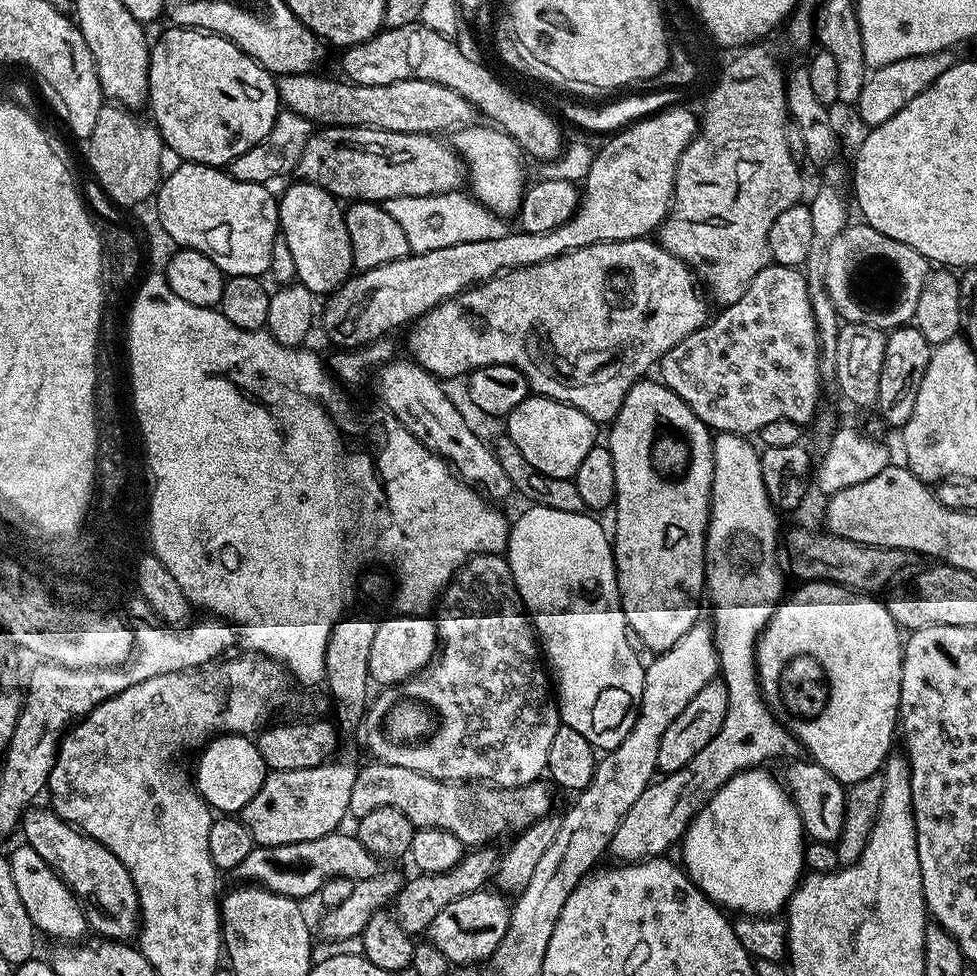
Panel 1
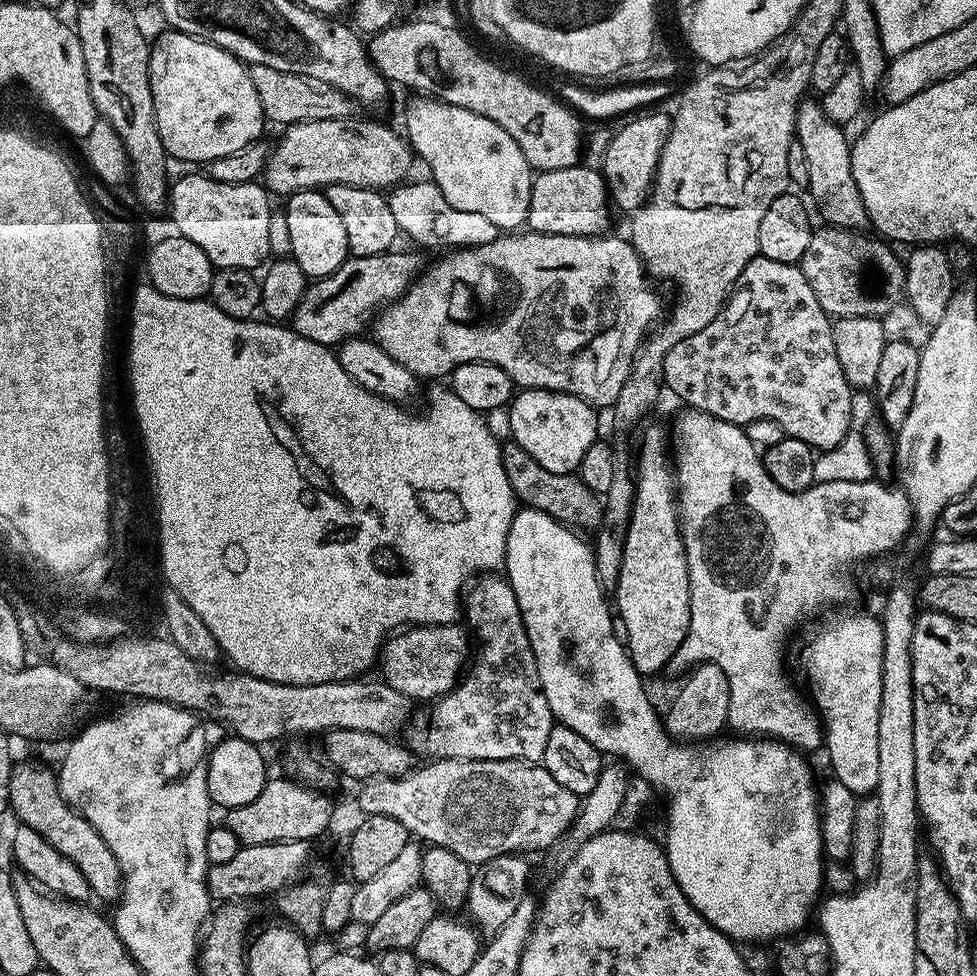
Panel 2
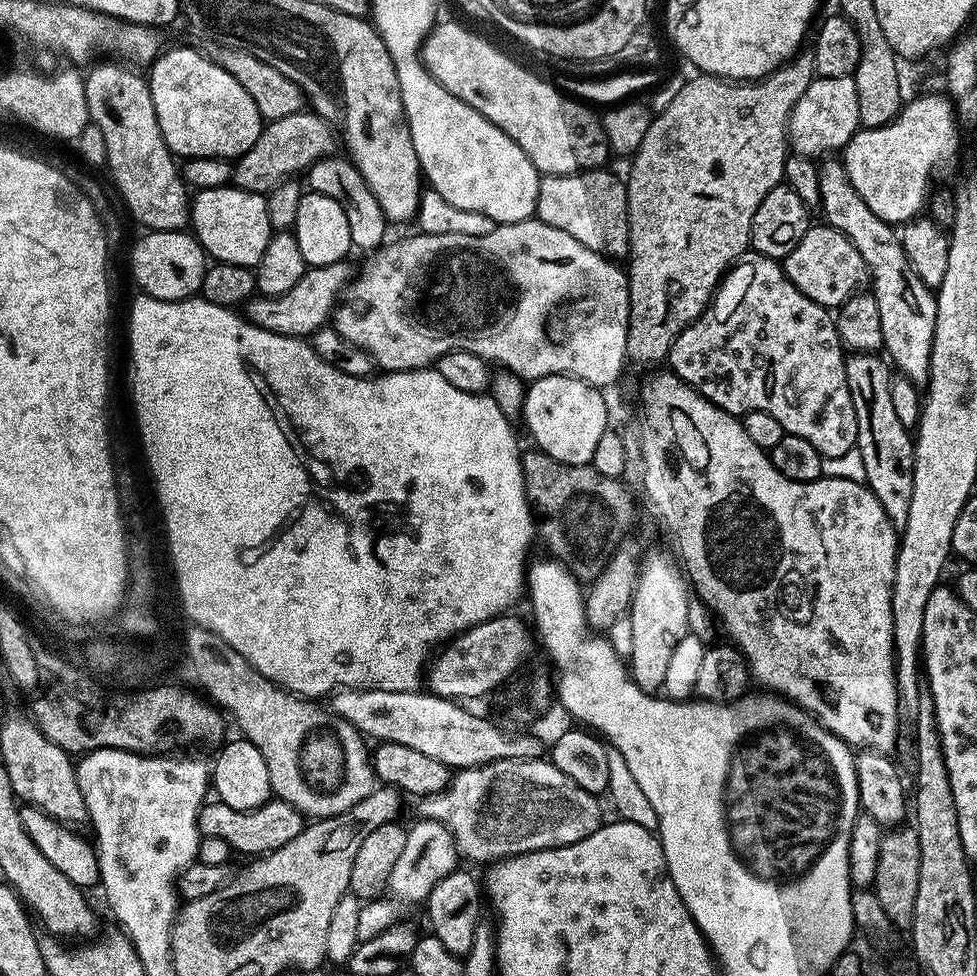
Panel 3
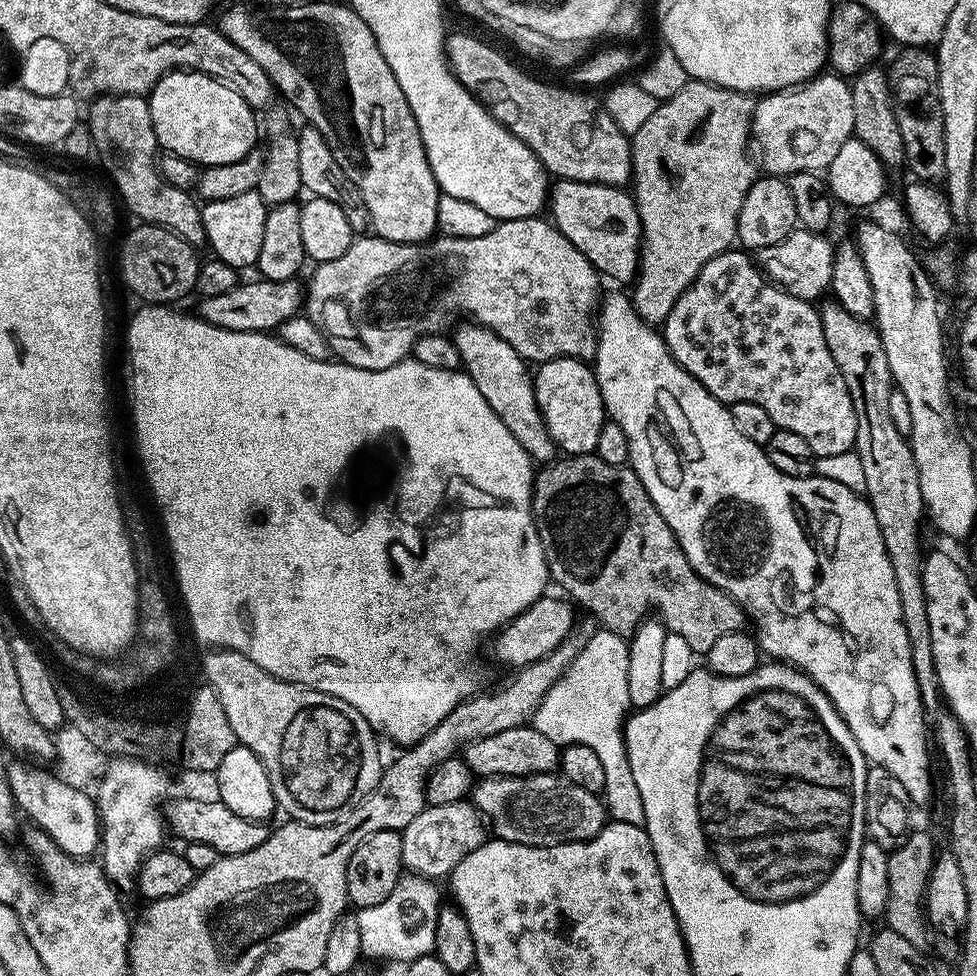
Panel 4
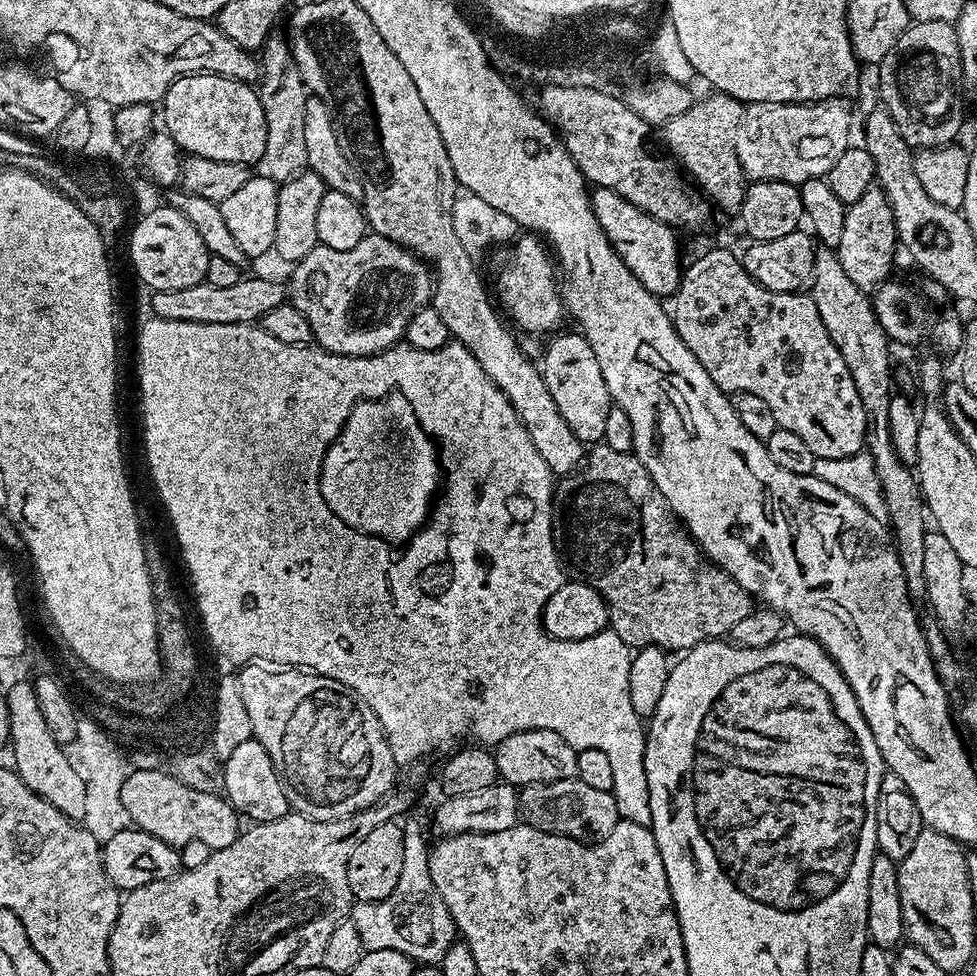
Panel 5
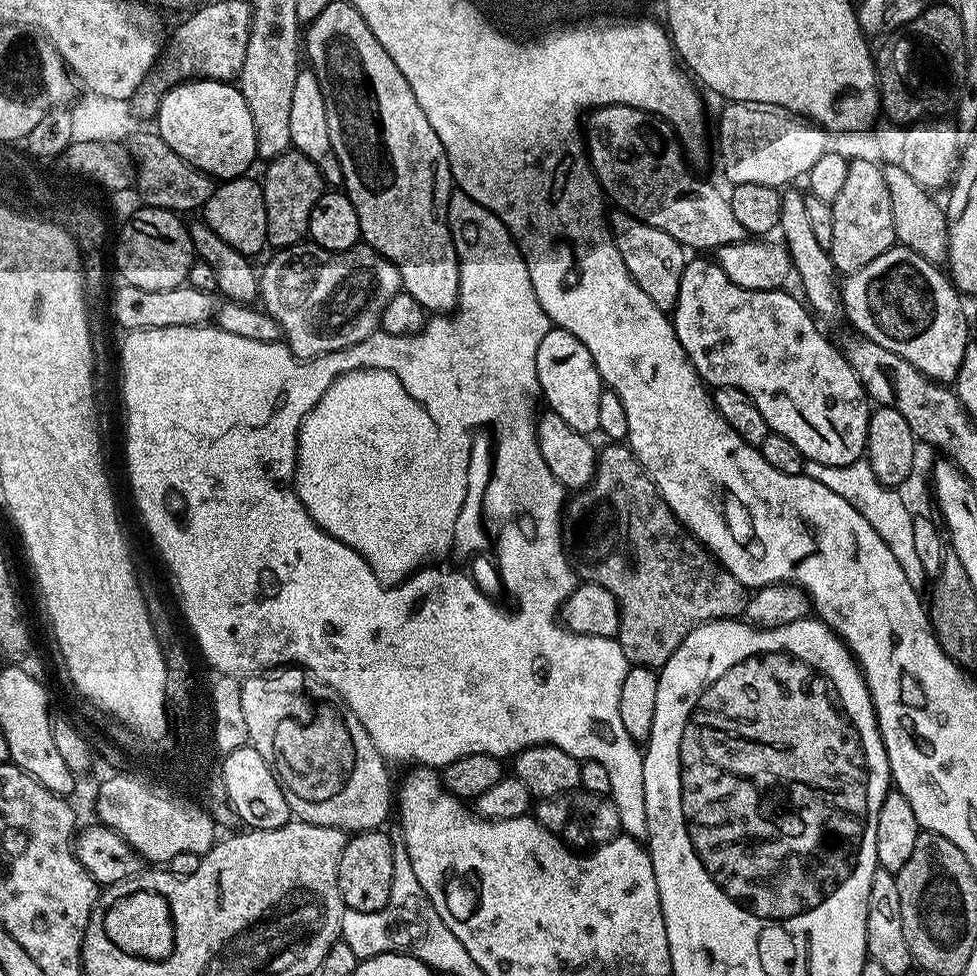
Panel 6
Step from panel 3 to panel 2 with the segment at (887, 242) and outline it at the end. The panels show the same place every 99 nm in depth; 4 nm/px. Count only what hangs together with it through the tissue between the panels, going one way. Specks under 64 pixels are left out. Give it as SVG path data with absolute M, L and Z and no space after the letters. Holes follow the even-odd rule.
M811 98L801 100L796 111L795 139L806 153L806 167L810 169L810 182L806 186L814 199L820 203L820 212L834 228L864 230L869 227L868 211L862 202L858 182L854 182L852 169L852 144L845 129L835 124L826 113L823 103L816 104Z

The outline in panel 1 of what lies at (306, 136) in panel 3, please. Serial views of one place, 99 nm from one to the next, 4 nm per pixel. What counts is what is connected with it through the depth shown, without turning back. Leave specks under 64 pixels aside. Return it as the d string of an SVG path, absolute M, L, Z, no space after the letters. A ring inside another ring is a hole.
M324 126L306 142L302 158L298 158L295 175L303 183L326 190L344 202L370 200L383 202L403 196L441 196L457 191L466 180L463 156L452 147L426 132L387 132L377 128L342 128Z

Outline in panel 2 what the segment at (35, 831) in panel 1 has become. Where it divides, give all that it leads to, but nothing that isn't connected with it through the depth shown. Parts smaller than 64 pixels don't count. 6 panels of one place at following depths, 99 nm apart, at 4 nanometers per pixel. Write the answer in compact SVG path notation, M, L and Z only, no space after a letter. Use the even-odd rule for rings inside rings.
M17 763L13 767L10 778L8 802L14 816L16 812L17 821L20 824L26 824L32 830L38 830L38 834L42 834L42 838L46 838L50 846L54 846L60 854L70 858L70 862L74 862L78 870L82 870L95 899L119 901L122 877L118 862L114 854L110 854L110 846L102 842L102 834L98 834L98 830L94 830L94 826L86 822L81 812L77 812L65 802L64 795L60 792L57 773L53 769L51 772L40 764Z

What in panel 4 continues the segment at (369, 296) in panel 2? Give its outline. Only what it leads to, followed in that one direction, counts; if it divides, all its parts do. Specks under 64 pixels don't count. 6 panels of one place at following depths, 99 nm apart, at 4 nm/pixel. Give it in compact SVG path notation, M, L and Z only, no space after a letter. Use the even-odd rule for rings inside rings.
M255 278L249 284L237 282L226 294L205 296L199 302L200 319L218 326L222 330L235 332L267 332L279 329L280 324L301 311L306 295L299 279L265 280Z

